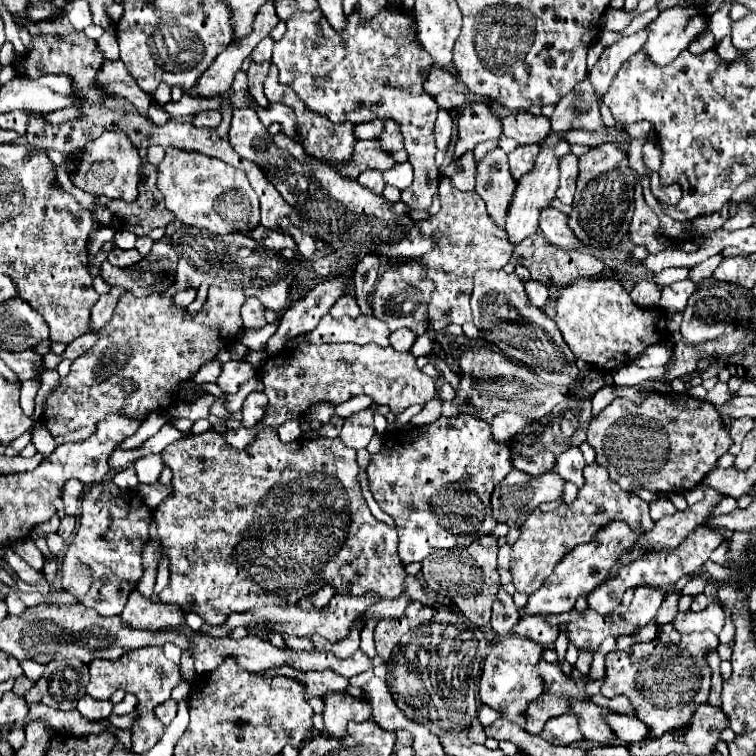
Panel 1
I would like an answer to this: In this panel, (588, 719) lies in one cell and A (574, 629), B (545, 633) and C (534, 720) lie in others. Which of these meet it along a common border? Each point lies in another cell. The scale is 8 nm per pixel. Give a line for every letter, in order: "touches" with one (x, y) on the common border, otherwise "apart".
A: apart
B: apart
C: touches (569, 704)

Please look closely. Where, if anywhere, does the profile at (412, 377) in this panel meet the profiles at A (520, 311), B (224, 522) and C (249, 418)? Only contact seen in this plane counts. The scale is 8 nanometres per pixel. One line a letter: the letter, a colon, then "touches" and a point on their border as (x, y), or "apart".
A: apart
B: touches (269, 426)
C: touches (266, 406)

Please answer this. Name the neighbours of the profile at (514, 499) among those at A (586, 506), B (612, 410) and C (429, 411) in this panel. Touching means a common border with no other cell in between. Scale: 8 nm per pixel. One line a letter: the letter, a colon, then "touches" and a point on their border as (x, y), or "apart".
A: touches (527, 515)
B: apart
C: apart

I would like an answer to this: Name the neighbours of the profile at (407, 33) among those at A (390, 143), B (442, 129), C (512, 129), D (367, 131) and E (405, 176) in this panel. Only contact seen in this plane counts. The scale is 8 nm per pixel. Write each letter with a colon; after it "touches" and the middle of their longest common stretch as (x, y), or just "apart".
A: touches (399, 129)
B: touches (433, 130)
C: apart
D: touches (369, 121)
E: touches (412, 173)

